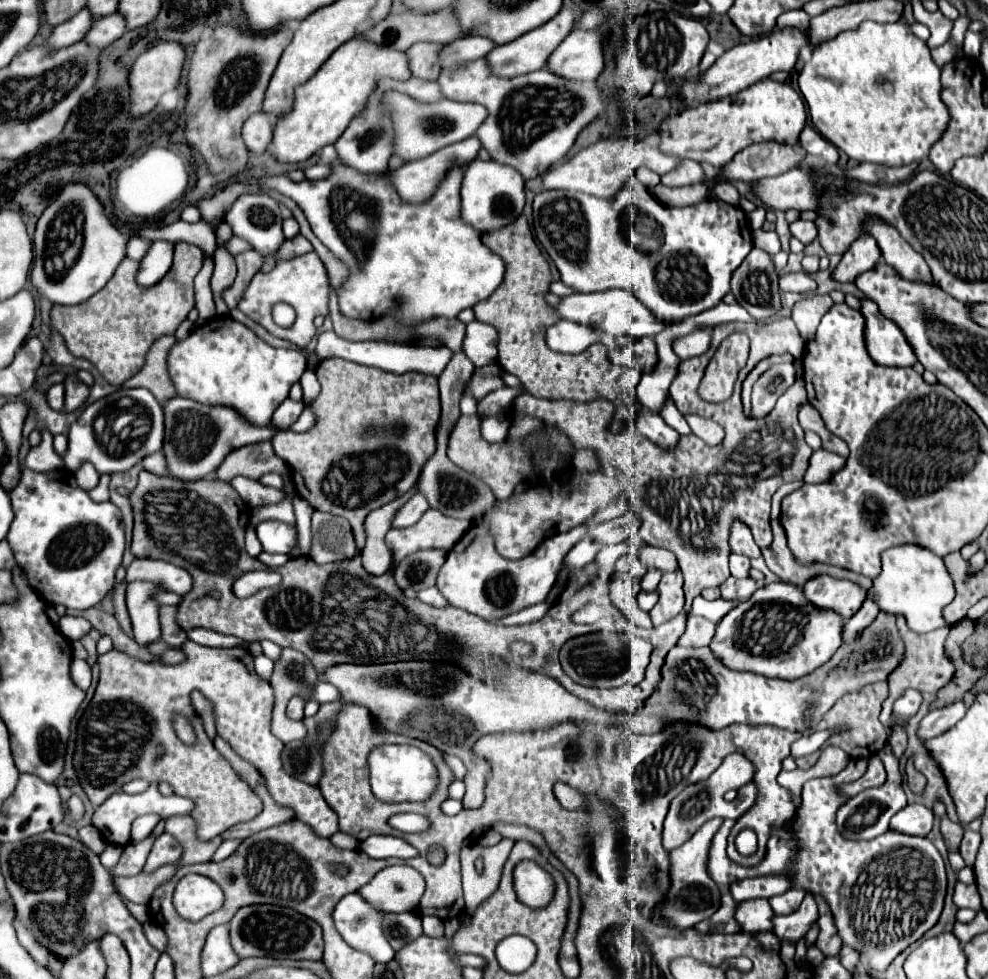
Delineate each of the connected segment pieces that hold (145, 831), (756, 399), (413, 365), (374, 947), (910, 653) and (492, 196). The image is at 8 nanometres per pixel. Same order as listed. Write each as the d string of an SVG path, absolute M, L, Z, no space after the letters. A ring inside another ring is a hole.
M145 814L145 816L139 816L135 822L133 822L133 830L131 830L131 840L133 842L139 842L141 838L147 838L153 828L157 826L157 822L161 820L161 816L157 814Z
M775 364L767 372L763 372L753 384L751 418L767 416L773 410L775 400L778 400L793 382L795 382L795 370L789 364Z
M321 332L315 352L319 360L325 360L329 356L340 357L357 362L357 364L367 364L367 366L375 366L387 372L395 372L395 374L415 370L415 372L423 372L429 376L439 376L443 368L447 366L447 362L451 360L451 350L445 346L443 348L421 348L421 346L405 346L405 344L393 344L393 342L347 342L347 340L341 340L335 332Z
M347 894L333 912L335 926L343 940L373 956L375 962L393 960L393 948L383 934L383 912L365 902L359 894Z
M897 616L897 626L899 632L903 636L905 648L907 648L907 656L901 662L901 668L889 676L889 696L882 706L880 721L885 727L891 727L894 724L892 717L892 709L894 702L901 697L907 688L915 688L919 692L937 692L939 688L943 688L955 674L955 666L951 664L951 660L945 656L945 640L949 636L947 628L939 628L935 632L929 634L917 634L917 632L909 632L905 616Z
M475 158L463 176L463 184L461 184L461 214L463 220L467 224L471 224L473 228L477 228L479 232L489 232L495 228L501 228L505 224L511 224L515 218L519 218L523 206L525 206L525 188L523 188L525 180L523 176L501 164L501 162L493 162L493 160L479 160Z

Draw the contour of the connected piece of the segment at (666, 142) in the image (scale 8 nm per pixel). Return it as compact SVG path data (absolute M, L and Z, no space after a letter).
M761 80L749 90L731 94L729 98L705 102L677 116L669 116L661 122L659 148L665 154L675 154L677 158L689 158L695 162L709 162L713 166L725 166L733 156L751 144L777 140L785 144L797 144L799 132L807 120L805 104L799 94L783 82Z

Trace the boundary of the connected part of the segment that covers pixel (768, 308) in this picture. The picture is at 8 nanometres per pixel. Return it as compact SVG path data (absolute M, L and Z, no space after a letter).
M753 248L733 272L731 292L755 320L767 320L779 312L779 274L773 268L771 254Z

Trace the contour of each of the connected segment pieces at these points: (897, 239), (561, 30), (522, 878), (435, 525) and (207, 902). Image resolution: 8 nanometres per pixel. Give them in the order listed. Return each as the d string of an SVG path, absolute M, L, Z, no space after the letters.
M869 218L869 222L865 222L865 230L869 230L869 234L877 240L883 260L891 264L903 278L931 282L927 262L901 238L901 234L897 234L897 230L893 230L893 226L881 222L881 218Z
M563 6L561 12L555 18L551 18L547 24L543 24L543 26L539 26L539 28L523 34L523 36L519 36L515 42L497 46L493 52L487 54L491 70L495 74L503 76L503 78L513 78L513 76L519 76L519 74L541 70L547 64L549 54L563 42L565 36L569 36L569 32L573 30L573 26L579 20L579 16L581 16L579 8L575 8L575 6Z
M521 860L513 870L513 888L519 902L537 910L545 908L555 894L555 882L547 870L533 860Z
M429 510L413 526L389 530L387 546L393 552L391 568L395 568L403 558L407 558L417 550L425 548L451 550L469 530L469 526L471 526L469 520L451 518L439 510Z
M188 874L174 890L173 906L185 920L197 922L223 906L223 892L207 876Z

